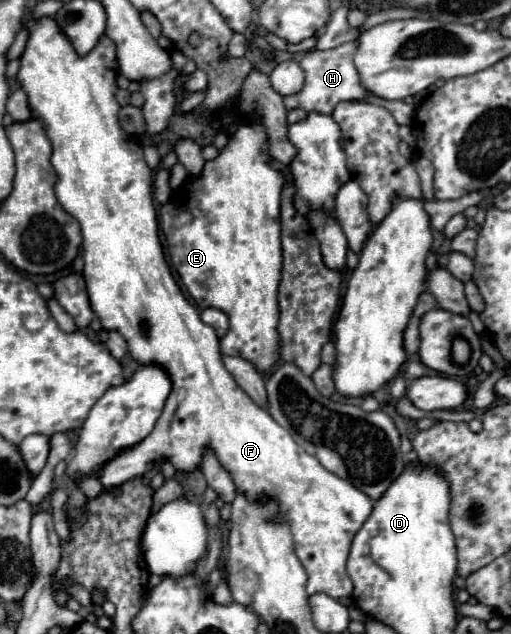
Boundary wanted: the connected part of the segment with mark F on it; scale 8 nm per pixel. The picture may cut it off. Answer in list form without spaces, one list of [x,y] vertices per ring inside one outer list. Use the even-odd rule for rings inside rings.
[[[27,17],[23,27],[29,31],[29,39],[23,55],[19,57],[21,65],[17,79],[21,83],[21,89],[29,97],[31,117],[47,127],[45,133],[53,145],[51,163],[59,175],[59,181],[55,185],[57,199],[63,209],[81,225],[81,255],[85,261],[83,277],[91,309],[105,329],[119,331],[123,335],[129,345],[131,357],[139,365],[163,365],[163,369],[171,373],[173,383],[163,415],[157,419],[155,429],[137,447],[127,449],[119,453],[113,461],[109,461],[99,471],[97,479],[105,487],[119,487],[123,485],[123,481],[131,481],[131,477],[141,477],[151,469],[153,463],[171,459],[171,441],[173,467],[177,471],[199,469],[203,453],[211,449],[215,457],[219,457],[223,469],[231,473],[231,479],[235,481],[239,493],[243,493],[249,501],[277,501],[275,521],[285,521],[293,533],[295,553],[309,577],[307,593],[327,593],[333,599],[349,597],[353,593],[353,583],[345,571],[345,563],[355,533],[371,515],[373,501],[365,493],[355,489],[349,481],[343,481],[335,473],[323,469],[317,457],[311,457],[305,449],[301,449],[293,441],[291,433],[287,433],[287,429],[283,429],[265,409],[255,405],[251,397],[247,397],[247,393],[239,389],[239,385],[235,385],[235,379],[231,377],[231,373],[227,373],[223,365],[223,353],[215,329],[201,321],[199,311],[185,299],[179,285],[175,283],[159,239],[157,211],[153,205],[153,173],[143,159],[143,149],[139,141],[135,143],[135,139],[127,135],[119,125],[121,107],[115,99],[119,65],[115,61],[115,43],[103,35],[85,57],[79,57],[71,41],[65,37],[59,25],[55,25],[53,17]],[[175,409],[179,411],[177,429],[173,429],[171,437],[171,419],[175,415]]]

